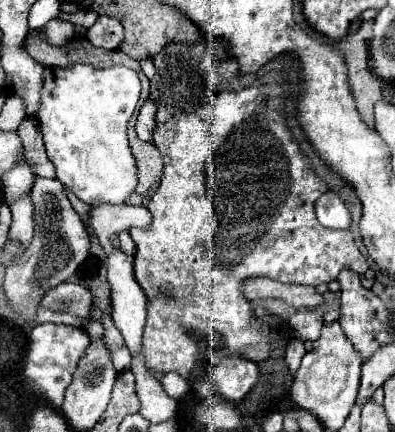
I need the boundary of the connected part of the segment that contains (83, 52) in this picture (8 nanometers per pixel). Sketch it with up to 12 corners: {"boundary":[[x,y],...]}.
{"boundary":[[44,28],[30,32],[28,54],[44,66],[94,68],[140,64],[120,50],[96,48],[84,36],[52,46]]}

